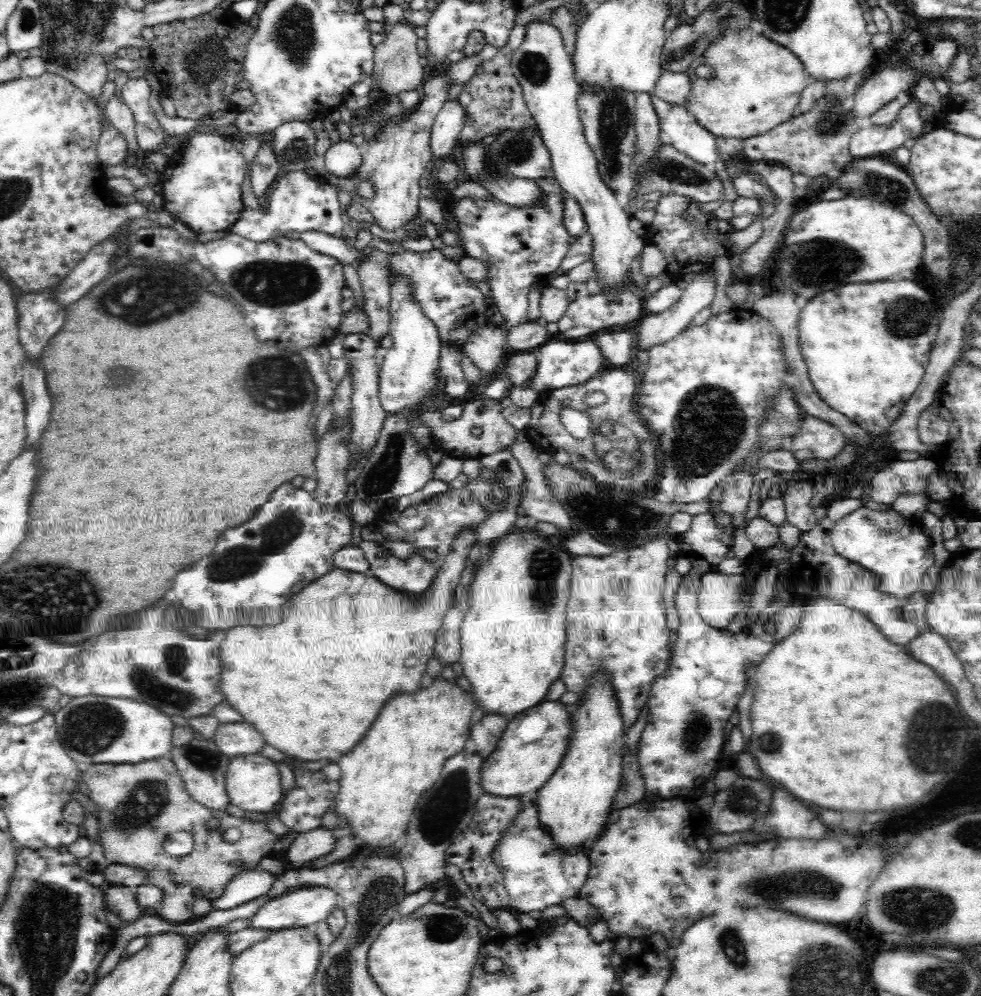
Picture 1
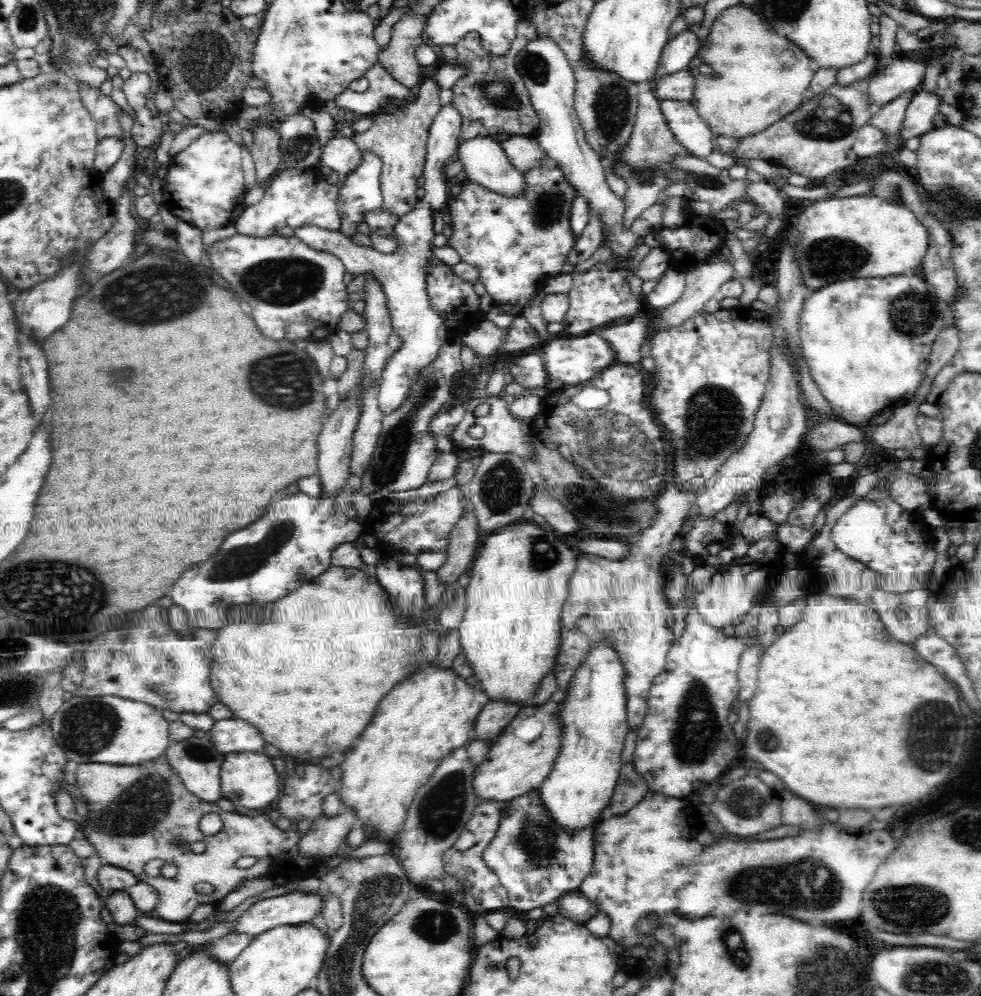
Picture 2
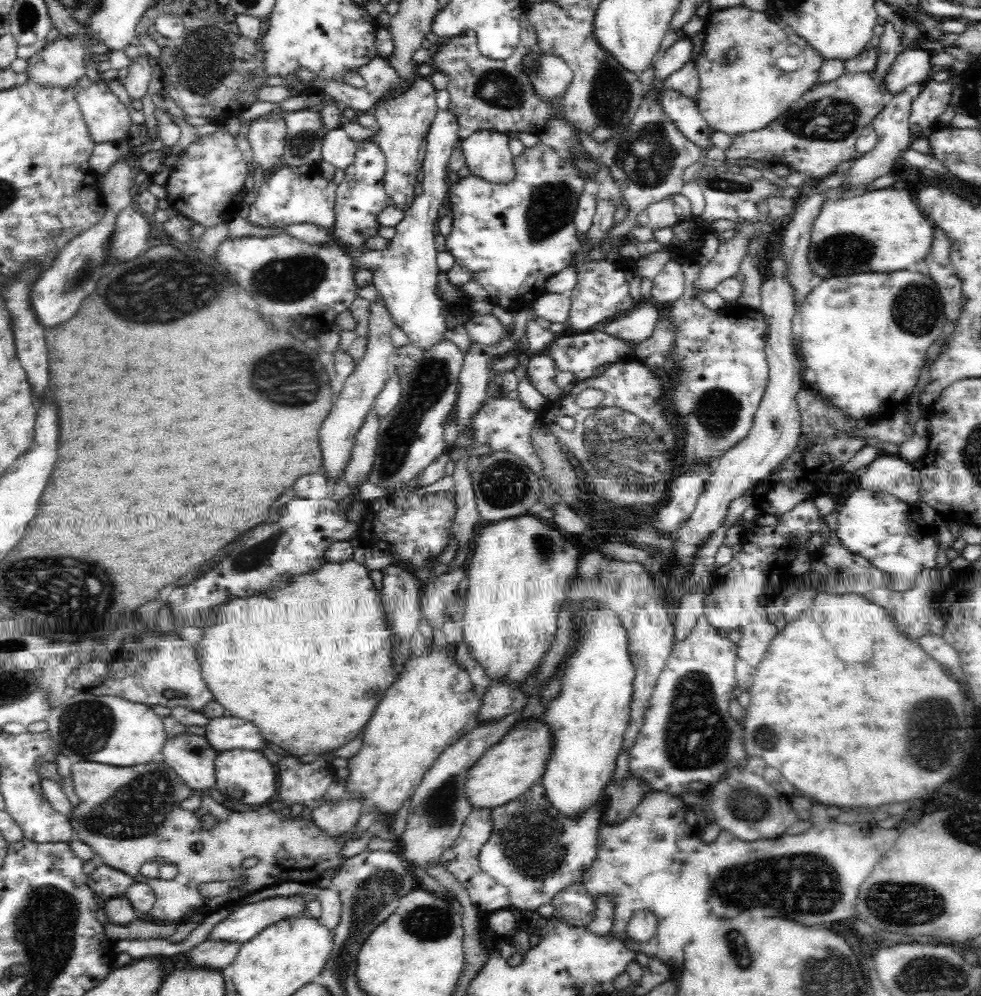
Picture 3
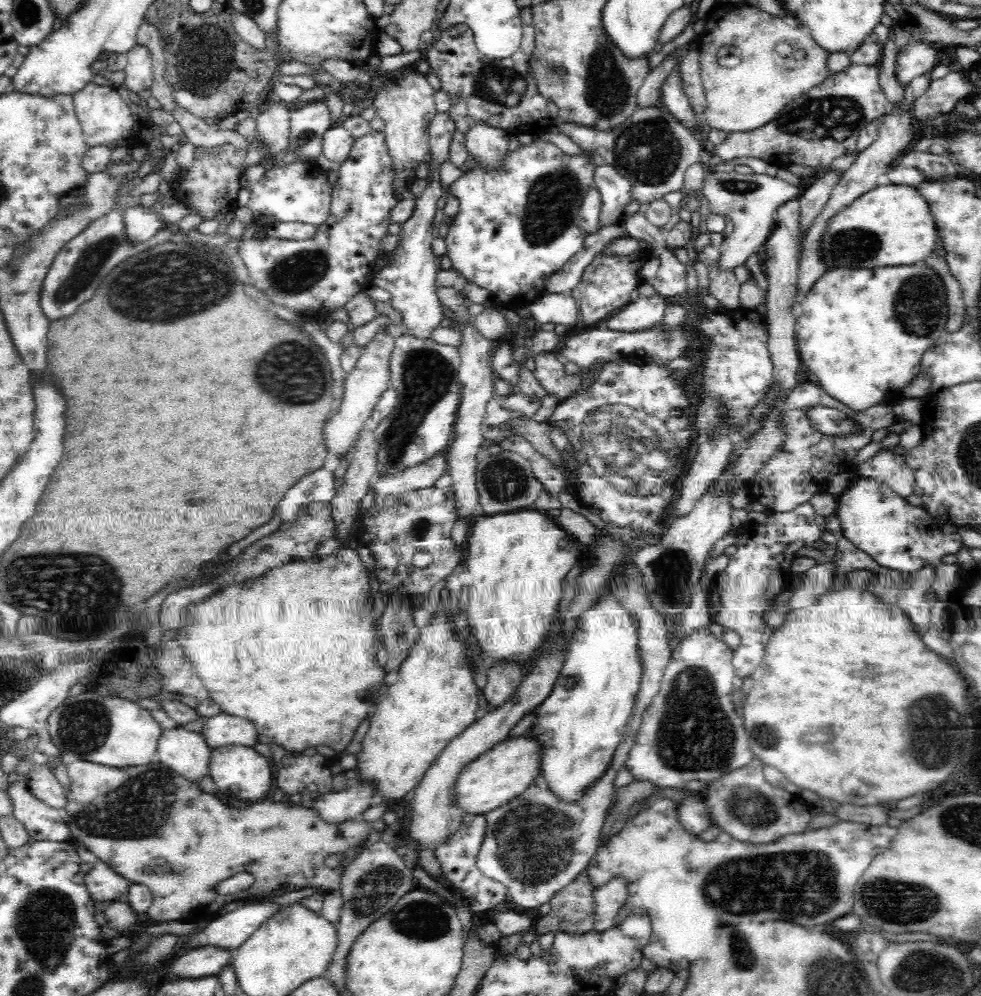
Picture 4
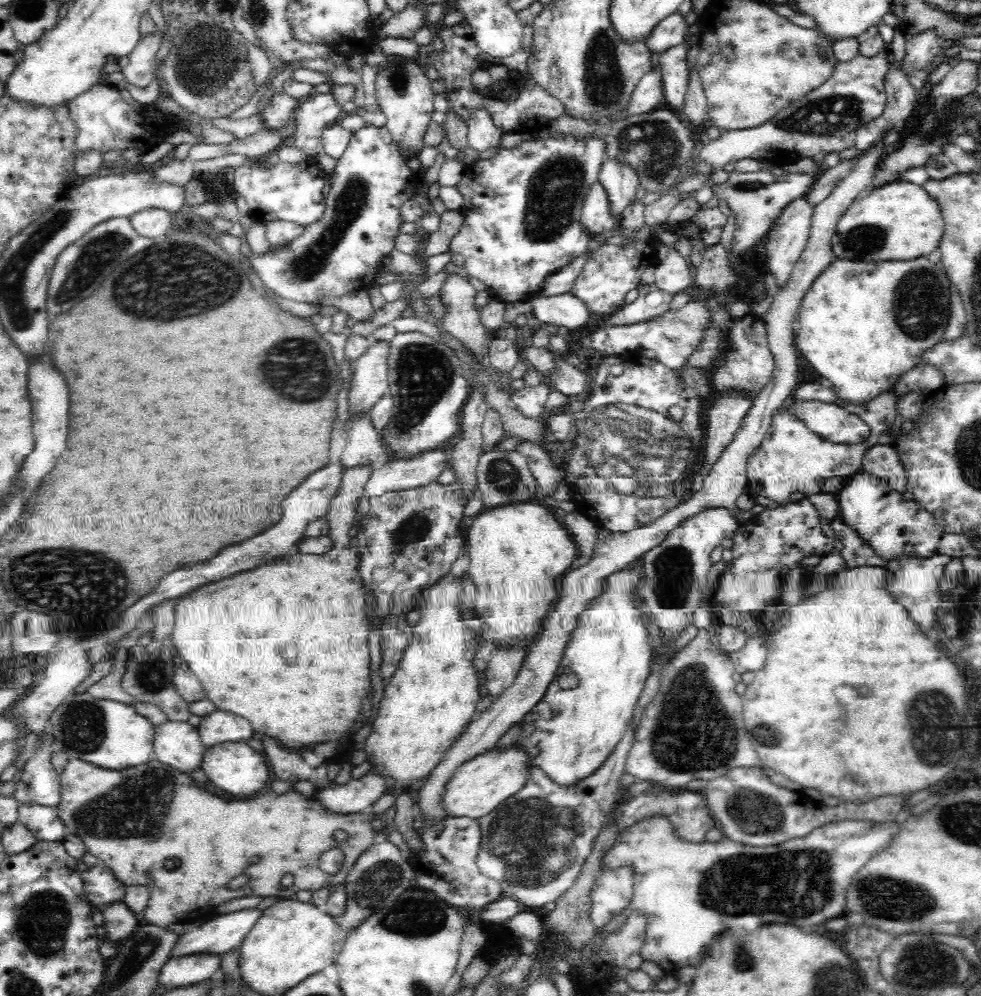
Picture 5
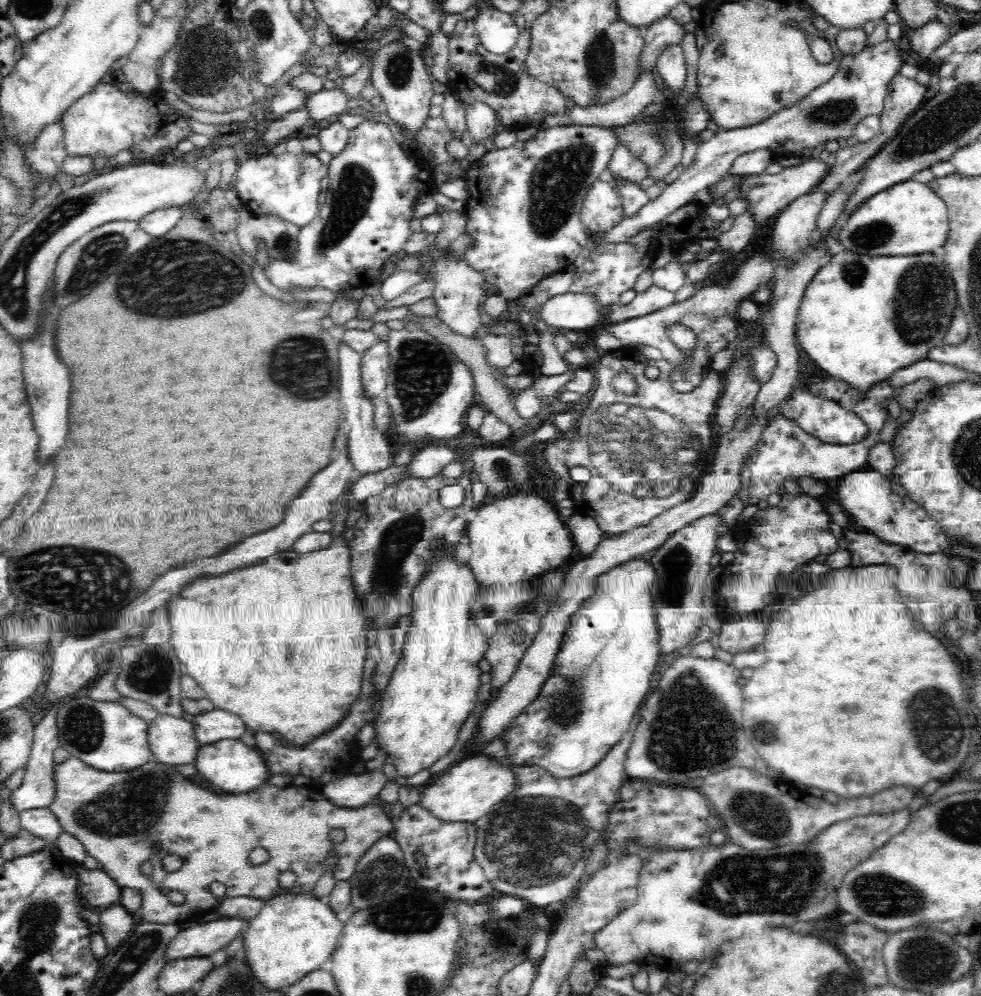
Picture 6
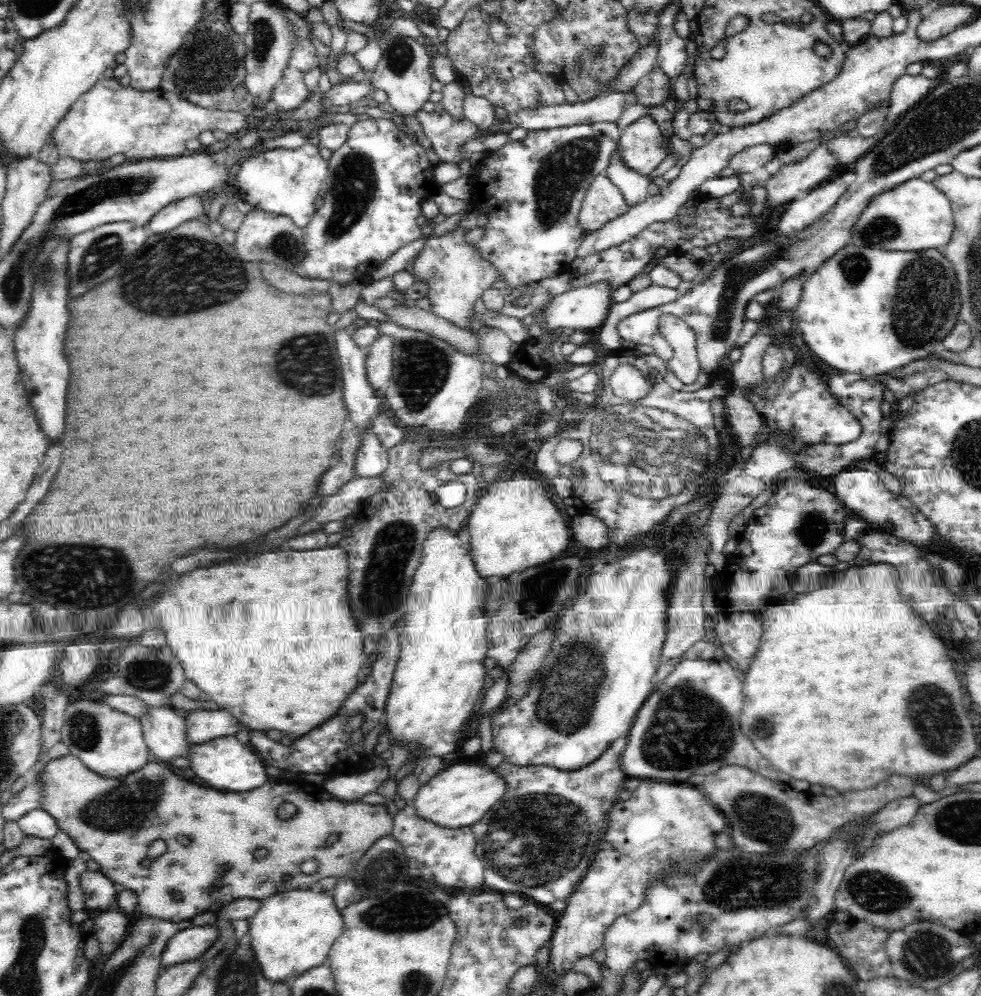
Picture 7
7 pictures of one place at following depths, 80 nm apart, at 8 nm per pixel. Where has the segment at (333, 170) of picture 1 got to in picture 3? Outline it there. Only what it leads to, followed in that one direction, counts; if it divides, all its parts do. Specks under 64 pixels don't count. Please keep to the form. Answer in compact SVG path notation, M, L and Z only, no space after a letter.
M336 128L325 134L322 159L336 169L346 171L354 163L357 146L358 142L351 140L344 128Z

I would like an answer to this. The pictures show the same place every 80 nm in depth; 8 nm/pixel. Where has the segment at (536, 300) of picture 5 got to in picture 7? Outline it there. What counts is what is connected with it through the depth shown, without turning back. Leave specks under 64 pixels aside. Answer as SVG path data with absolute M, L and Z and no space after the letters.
M607 280L592 286L568 288L544 307L545 330L588 330L600 326L606 320L610 308L610 294L611 284Z

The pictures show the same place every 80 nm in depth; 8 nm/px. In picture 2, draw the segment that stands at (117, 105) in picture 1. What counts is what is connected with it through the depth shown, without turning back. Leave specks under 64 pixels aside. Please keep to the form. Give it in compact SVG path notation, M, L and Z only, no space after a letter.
M122 110L119 123L120 127L122 127L122 137L124 137L122 140L125 148L116 165L102 173L104 197L106 200L112 200L114 204L124 194L124 189L127 189L126 181L133 174L134 155L137 148L132 132L134 121L128 112Z

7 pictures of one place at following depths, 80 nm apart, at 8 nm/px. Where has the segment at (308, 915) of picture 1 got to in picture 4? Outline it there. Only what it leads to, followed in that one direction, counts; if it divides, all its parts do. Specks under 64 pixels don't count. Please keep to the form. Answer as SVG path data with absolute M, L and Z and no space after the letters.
M274 902L246 903L224 916L218 916L204 929L196 931L186 946L190 949L210 945L228 950L240 948L280 908L282 905Z

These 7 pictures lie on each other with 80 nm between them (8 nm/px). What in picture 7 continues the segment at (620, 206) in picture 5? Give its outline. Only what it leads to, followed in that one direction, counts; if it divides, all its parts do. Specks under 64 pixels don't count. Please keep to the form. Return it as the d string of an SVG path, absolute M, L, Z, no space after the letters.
M640 117L619 133L620 161L640 175L650 175L670 152L669 135L670 131L663 131L652 117Z

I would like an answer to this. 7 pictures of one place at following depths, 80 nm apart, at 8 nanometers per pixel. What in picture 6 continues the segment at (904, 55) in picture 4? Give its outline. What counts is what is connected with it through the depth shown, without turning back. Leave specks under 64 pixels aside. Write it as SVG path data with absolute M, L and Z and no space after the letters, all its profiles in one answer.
M932 20L924 24L922 28L914 30L910 37L910 52L918 56L920 60L929 60L930 54L938 48L940 44L950 40L950 30L940 20Z

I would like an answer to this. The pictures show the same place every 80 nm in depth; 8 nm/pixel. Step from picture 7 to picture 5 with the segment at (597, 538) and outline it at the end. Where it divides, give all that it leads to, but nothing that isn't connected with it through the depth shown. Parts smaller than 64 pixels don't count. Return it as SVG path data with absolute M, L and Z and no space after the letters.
M576 510L567 512L563 518L561 518L562 525L566 526L566 530L574 536L574 540L576 540L576 544L578 544L578 558L576 558L576 562L571 564L571 570L576 570L578 566L584 566L584 564L588 564L590 562L590 558L592 558L592 550L594 550L594 542L596 542L596 538L598 536L598 530L600 529L594 520L592 520L592 516L582 516L582 514L578 514Z

